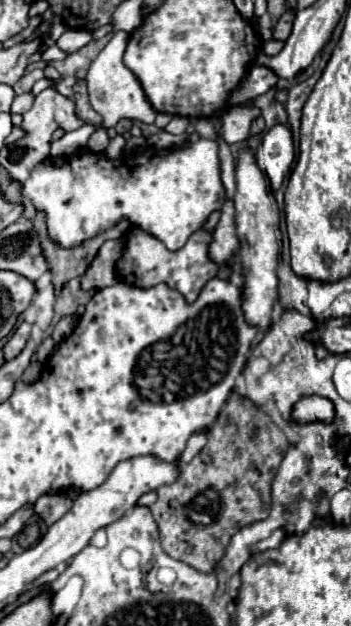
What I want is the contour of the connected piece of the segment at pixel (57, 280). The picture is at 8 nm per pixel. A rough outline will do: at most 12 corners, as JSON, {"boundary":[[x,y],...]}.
{"boundary":[[35,217],[39,245],[49,263],[55,295],[85,273],[99,243],[57,249],[45,233],[45,217]]}

